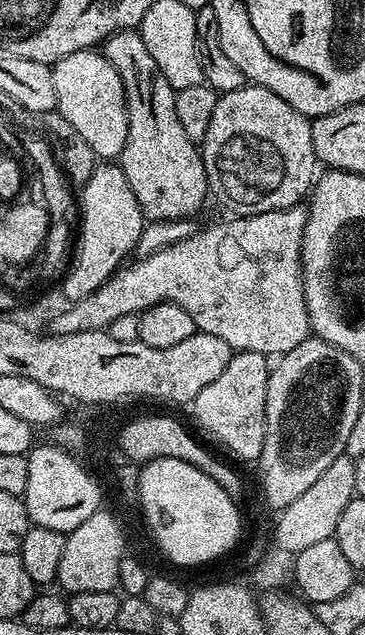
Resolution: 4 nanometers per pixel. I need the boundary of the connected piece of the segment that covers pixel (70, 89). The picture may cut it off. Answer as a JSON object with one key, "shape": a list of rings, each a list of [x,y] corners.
{"shape":[[[80,49],[71,55],[67,55],[63,59],[59,59],[52,66],[53,78],[55,79],[55,99],[57,100],[56,112],[63,115],[63,119],[67,119],[67,123],[71,123],[71,127],[75,127],[75,131],[79,131],[79,135],[83,135],[83,140],[87,142],[87,147],[91,147],[91,151],[96,153],[101,159],[117,159],[120,158],[123,147],[127,143],[127,107],[125,106],[125,92],[123,91],[123,83],[119,71],[115,67],[111,67],[111,63],[105,57],[104,52],[94,51],[93,49]]]}

